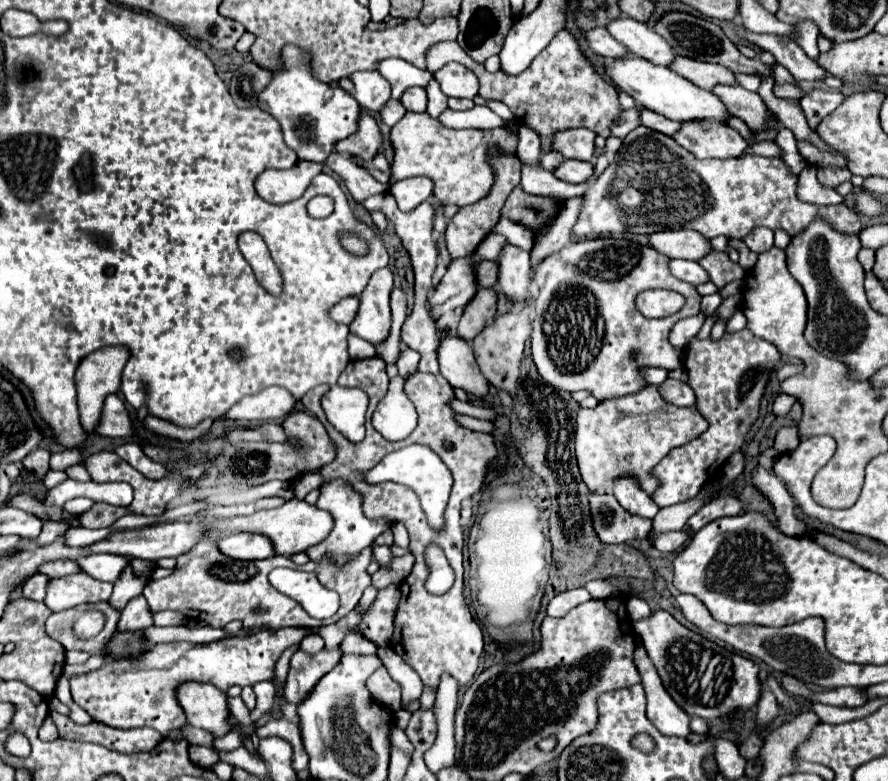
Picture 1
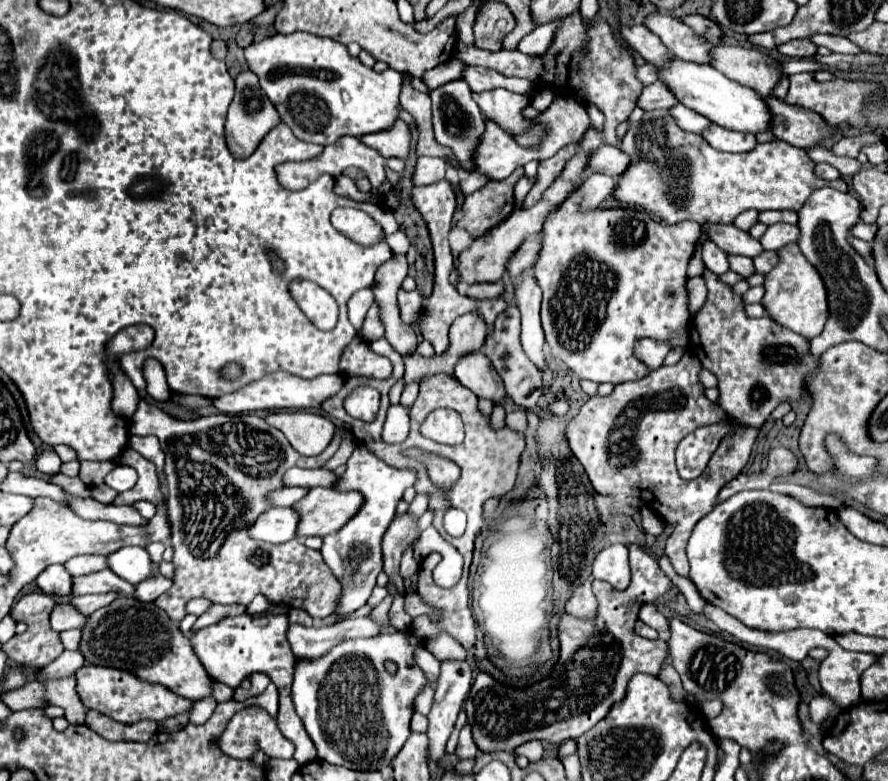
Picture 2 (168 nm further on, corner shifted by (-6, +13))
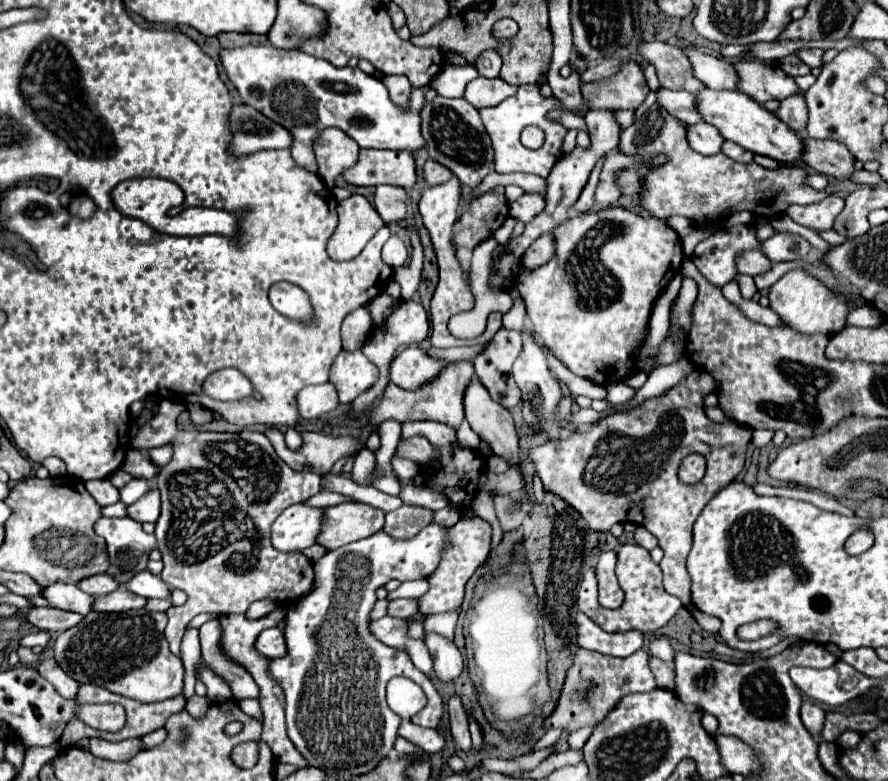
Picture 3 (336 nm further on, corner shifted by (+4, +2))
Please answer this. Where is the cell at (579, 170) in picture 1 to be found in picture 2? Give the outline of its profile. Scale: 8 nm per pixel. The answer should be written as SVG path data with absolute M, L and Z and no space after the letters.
M602 145L594 155L590 155L590 167L586 167L586 173L602 173L610 177L620 177L628 167L628 155L622 153L614 145Z

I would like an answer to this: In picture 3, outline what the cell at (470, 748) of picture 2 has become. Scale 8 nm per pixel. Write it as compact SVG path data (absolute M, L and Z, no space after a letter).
M456 694L448 700L448 716L450 716L450 730L456 740L456 746L462 750L470 750L472 740L470 740L470 730L468 730L468 714L460 696Z

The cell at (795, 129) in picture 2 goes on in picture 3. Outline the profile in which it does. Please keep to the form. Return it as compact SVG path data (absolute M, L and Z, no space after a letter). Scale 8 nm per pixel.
M804 138L804 158L810 168L824 176L834 176L838 180L850 180L854 174L854 156L850 150L836 140L810 140Z

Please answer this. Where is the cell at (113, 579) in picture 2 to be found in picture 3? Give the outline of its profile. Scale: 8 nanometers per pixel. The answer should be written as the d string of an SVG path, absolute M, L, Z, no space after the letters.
M118 588L112 594L96 596L94 598L94 610L98 612L128 612L128 610L140 610L146 606L148 600L144 600L138 594L132 594L126 588Z

